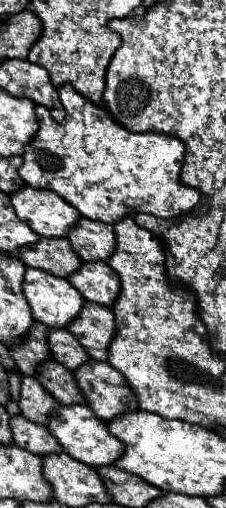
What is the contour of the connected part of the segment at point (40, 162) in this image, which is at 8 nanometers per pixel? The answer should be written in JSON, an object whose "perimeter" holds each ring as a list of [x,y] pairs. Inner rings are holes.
{"perimeter":[[[62,84],[58,88],[58,94],[62,98],[66,118],[64,122],[56,122],[46,106],[36,104],[36,118],[38,118],[38,132],[36,136],[26,144],[24,148],[24,164],[18,168],[18,174],[22,180],[32,186],[32,188],[46,188],[62,196],[68,204],[78,208],[78,212],[90,220],[100,220],[106,224],[114,224],[114,220],[126,216],[126,214],[136,214],[136,212],[146,212],[154,214],[158,218],[174,218],[180,214],[190,212],[198,200],[200,194],[198,190],[186,188],[180,182],[180,170],[182,170],[182,160],[184,160],[184,144],[166,134],[144,134],[144,132],[130,132],[116,124],[110,118],[110,112],[106,108],[96,106],[88,98],[84,98],[80,92],[72,88],[72,84]]]}

